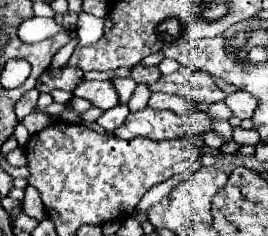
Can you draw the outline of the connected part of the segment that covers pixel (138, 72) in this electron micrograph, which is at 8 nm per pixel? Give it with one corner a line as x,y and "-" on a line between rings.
136,65
136,67
132,67
132,79
136,81
136,83
144,83
144,85
154,85
154,83
158,83
160,81
160,77
162,77
162,73
160,73
160,69
158,67
140,67
140,65

